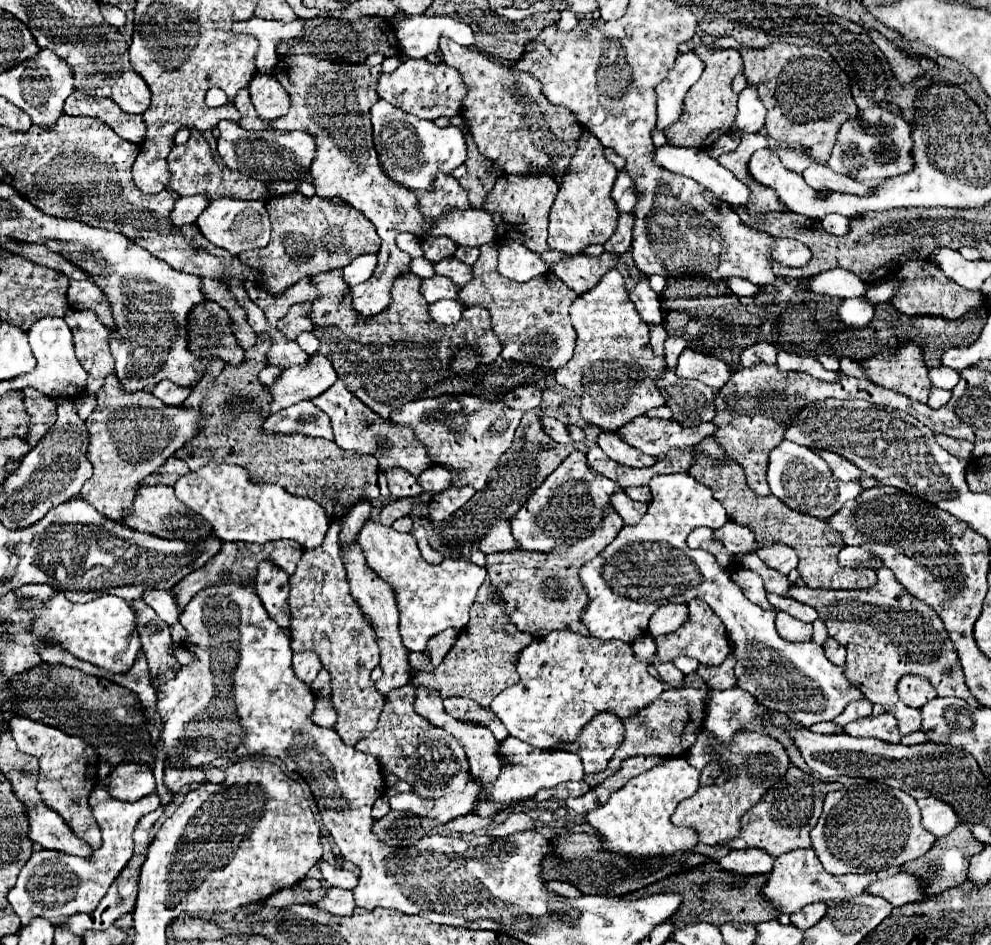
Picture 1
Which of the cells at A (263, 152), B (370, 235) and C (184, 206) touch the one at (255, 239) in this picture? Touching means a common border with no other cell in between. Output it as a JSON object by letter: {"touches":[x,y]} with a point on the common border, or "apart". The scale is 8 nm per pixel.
{"A":"apart","B":{"touches":[269,234]},"C":{"touches":[202,212]}}

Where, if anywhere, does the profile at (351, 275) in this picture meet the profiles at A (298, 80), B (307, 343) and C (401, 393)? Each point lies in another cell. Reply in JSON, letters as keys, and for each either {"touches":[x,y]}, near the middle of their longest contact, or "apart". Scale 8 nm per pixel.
{"A":{"touches":[369,276]},"B":"apart","C":{"touches":[344,279]}}

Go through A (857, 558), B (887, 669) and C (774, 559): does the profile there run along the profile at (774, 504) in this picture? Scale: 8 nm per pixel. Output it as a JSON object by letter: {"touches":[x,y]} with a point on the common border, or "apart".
{"A":{"touches":[851,568]},"B":{"touches":[845,589]},"C":{"touches":[783,545]}}

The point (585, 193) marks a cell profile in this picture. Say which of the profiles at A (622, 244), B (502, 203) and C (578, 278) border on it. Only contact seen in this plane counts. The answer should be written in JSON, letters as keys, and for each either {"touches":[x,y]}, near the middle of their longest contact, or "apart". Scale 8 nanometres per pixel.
{"A":{"touches":[614,229]},"B":{"touches":[547,226]},"C":{"touches":[574,254]}}

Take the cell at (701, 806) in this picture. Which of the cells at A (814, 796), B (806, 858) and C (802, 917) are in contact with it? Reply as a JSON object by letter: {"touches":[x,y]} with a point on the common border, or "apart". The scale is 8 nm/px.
{"A":{"touches":[755,804]},"B":"apart","C":"apart"}

